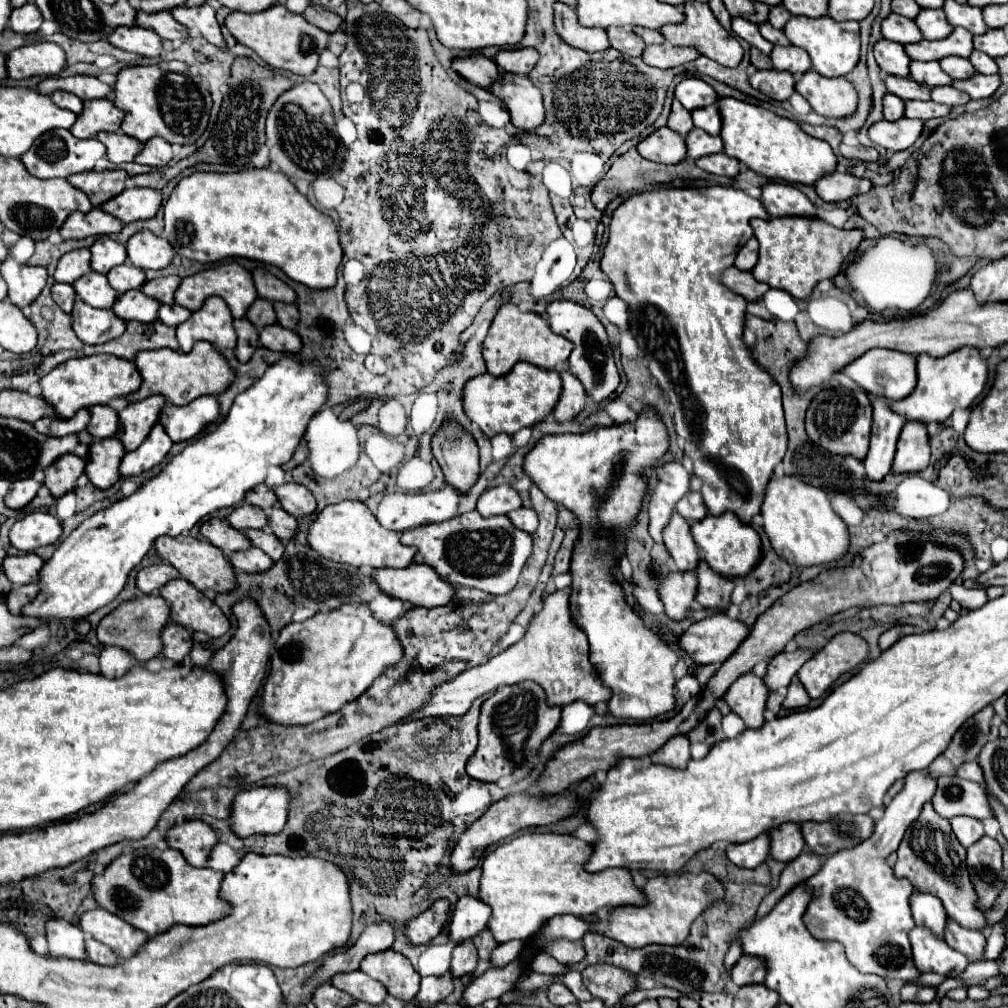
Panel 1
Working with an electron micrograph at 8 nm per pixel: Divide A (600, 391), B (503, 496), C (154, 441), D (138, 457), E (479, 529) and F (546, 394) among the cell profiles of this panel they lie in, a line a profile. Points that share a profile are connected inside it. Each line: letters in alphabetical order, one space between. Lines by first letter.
A
B
C D
E
F

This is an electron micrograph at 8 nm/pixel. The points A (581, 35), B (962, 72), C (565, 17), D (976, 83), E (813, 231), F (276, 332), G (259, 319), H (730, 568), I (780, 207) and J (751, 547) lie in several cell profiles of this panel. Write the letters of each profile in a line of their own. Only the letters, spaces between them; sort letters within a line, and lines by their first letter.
A C
B
D
E
F
G
H J
I

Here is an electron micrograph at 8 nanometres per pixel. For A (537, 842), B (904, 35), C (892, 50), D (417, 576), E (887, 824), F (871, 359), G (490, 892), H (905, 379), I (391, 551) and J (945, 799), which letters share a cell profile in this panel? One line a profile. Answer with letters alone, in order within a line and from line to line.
A G
B
C
D
E
F H
I
J

